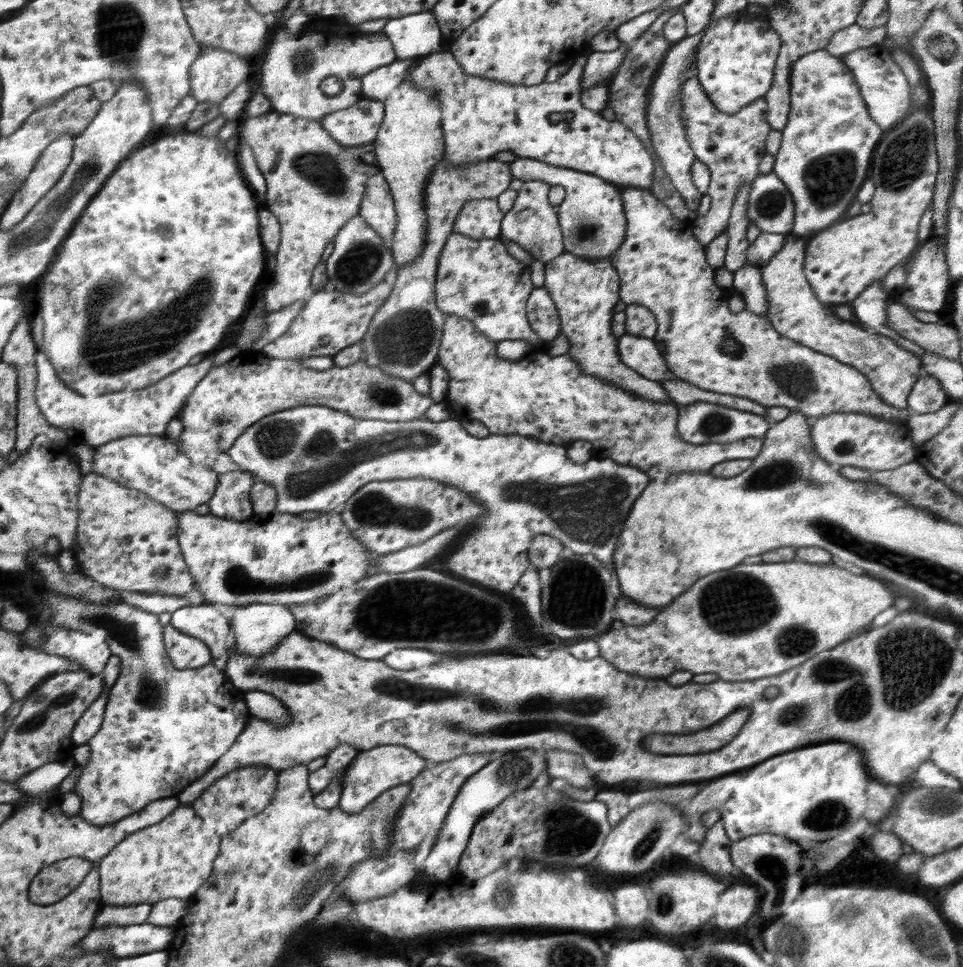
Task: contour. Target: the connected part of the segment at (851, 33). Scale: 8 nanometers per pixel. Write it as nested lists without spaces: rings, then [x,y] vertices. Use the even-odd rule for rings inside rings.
[[[854,23],[852,26],[835,33],[827,49],[832,55],[840,57],[859,48],[883,43],[884,38],[886,38],[886,26],[866,29]]]

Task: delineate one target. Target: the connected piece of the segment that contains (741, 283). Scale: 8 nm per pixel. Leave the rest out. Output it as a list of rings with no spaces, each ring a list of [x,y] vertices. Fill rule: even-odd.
[[[744,265],[733,273],[732,287],[738,290],[739,295],[744,299],[746,310],[752,314],[766,316],[769,302],[760,272],[759,266]]]

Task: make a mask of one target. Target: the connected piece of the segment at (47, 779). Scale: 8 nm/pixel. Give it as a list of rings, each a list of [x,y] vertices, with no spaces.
[[[75,761],[51,762],[22,777],[14,784],[29,796],[37,796],[58,787],[76,766]]]

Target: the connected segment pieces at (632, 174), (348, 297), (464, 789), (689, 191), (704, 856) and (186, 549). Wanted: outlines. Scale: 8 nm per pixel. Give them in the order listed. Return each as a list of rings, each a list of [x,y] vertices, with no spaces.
[[[444,49],[440,52],[434,52],[425,58],[422,58],[420,66],[416,70],[412,70],[409,78],[411,84],[419,90],[431,90],[435,92],[435,96],[439,97],[439,110],[441,110],[441,129],[444,132],[444,156],[443,160],[449,162],[451,166],[466,167],[469,164],[474,164],[478,160],[491,159],[497,152],[504,152],[504,150],[512,151],[516,158],[529,158],[539,160],[540,162],[551,164],[552,166],[569,168],[575,171],[587,172],[594,176],[599,176],[602,180],[614,184],[619,187],[620,190],[624,188],[644,188],[650,189],[652,184],[652,177],[655,171],[653,158],[649,150],[640,142],[640,138],[635,136],[634,132],[623,123],[618,120],[608,121],[602,117],[602,114],[592,109],[586,108],[581,103],[581,77],[583,76],[584,66],[586,66],[587,56],[589,51],[582,53],[580,57],[572,61],[572,67],[564,74],[564,76],[558,78],[556,81],[544,81],[537,85],[524,86],[513,85],[505,82],[498,82],[496,80],[488,80],[488,78],[482,78],[482,76],[468,76],[464,74],[464,70],[460,68],[460,64],[454,58],[454,55],[448,50]]]
[[[393,266],[386,277],[364,294],[340,292],[336,289],[310,291],[302,312],[292,321],[289,330],[263,346],[268,357],[298,359],[305,356],[331,356],[358,342],[367,331],[372,317],[392,292],[396,281],[397,267]]]
[[[533,748],[507,750],[496,754],[490,764],[486,764],[476,774],[472,774],[460,787],[452,806],[448,809],[439,837],[424,862],[424,873],[431,880],[441,881],[458,876],[460,856],[468,844],[473,826],[484,812],[493,811],[513,792],[528,788],[537,776],[547,770],[545,753]]]
[[[706,28],[696,36],[686,36],[680,42],[672,43],[668,52],[664,55],[664,60],[660,64],[660,70],[658,70],[656,78],[651,84],[649,101],[646,105],[646,124],[648,130],[650,130],[650,139],[652,139],[652,147],[654,147],[653,151],[657,154],[664,167],[664,172],[670,177],[670,182],[676,187],[686,206],[694,212],[700,206],[700,199],[703,194],[698,192],[692,180],[691,166],[693,165],[695,154],[690,148],[688,140],[686,140],[686,134],[684,134],[686,127],[681,117],[683,106],[680,93],[684,82],[695,72],[698,43],[704,37],[705,31]]]
[[[700,821],[690,824],[684,836],[699,845],[697,861],[705,870],[720,878],[742,880],[742,872],[732,864],[732,841],[728,838],[723,822],[716,821],[709,829]]]
[[[273,511],[271,514],[254,514],[250,520],[246,522],[234,522],[234,520],[226,520],[220,516],[214,516],[211,513],[204,516],[192,512],[180,512],[177,514],[178,520],[178,536],[179,536],[179,546],[181,554],[184,556],[184,561],[193,576],[193,588],[196,588],[200,594],[202,594],[202,600],[206,603],[220,603],[223,605],[241,606],[241,604],[280,604],[286,607],[291,606],[291,604],[306,604],[307,602],[314,602],[319,598],[324,598],[337,590],[340,590],[343,586],[348,586],[365,576],[368,576],[374,572],[370,572],[377,560],[377,554],[367,548],[363,548],[360,541],[352,536],[352,533],[342,522],[342,518],[339,516],[339,511],[328,512],[328,514],[323,514],[318,516],[318,518],[313,520],[300,520],[298,515],[286,515],[278,514]]]

